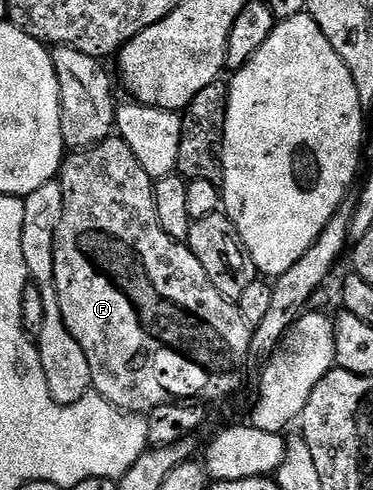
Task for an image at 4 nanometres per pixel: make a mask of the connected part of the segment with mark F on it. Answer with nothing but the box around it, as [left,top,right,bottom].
[53,137,253,413]

